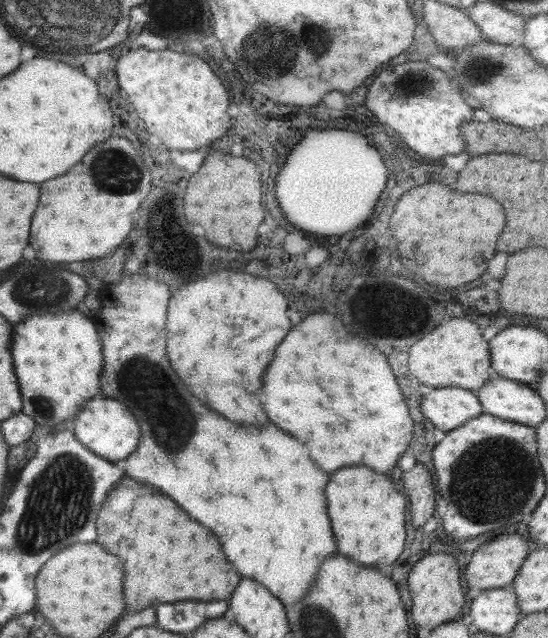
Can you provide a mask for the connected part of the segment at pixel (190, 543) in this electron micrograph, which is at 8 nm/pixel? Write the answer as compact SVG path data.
M122 475L107 490L106 498L100 503L96 515L96 542L110 554L124 558L124 580L122 580L122 598L126 602L124 612L144 610L146 606L154 606L158 602L178 602L186 598L198 598L208 602L210 598L226 598L230 590L238 584L240 576L234 566L230 566L220 552L220 544L210 534L210 530L202 528L194 520L190 520L170 498L160 494L148 484L138 484L128 475Z

